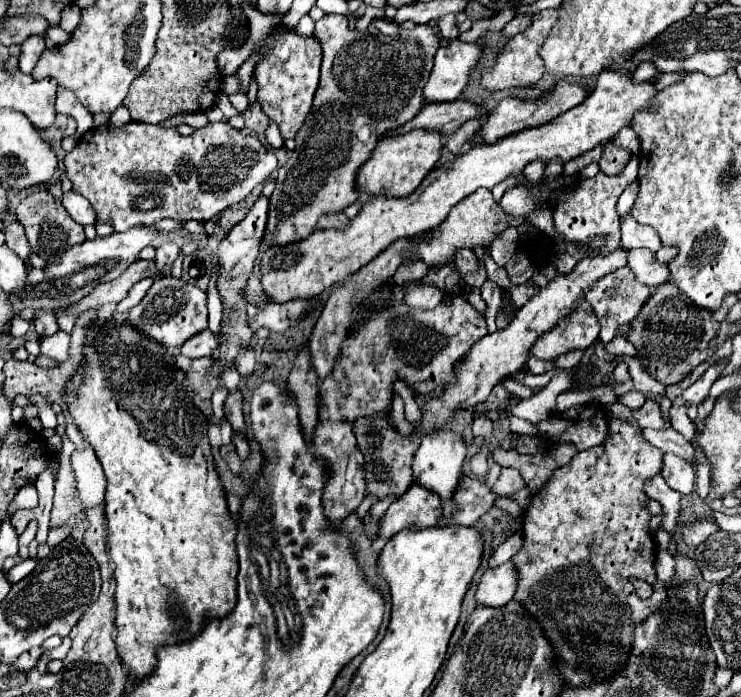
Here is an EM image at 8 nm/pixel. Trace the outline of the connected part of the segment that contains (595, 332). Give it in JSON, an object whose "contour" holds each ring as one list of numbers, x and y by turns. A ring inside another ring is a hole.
{"contour":[[587,302,579,312,571,312,567,320,559,320,559,328,555,332,547,332,547,336,539,338,531,350,529,356,535,356,539,360,553,360,561,354,567,354,571,350,585,350,599,338,599,324,591,312]]}

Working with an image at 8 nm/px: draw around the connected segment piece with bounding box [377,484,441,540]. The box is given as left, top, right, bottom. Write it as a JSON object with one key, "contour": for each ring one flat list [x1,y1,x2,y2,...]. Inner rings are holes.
{"contour":[[413,484,407,490,407,496,401,496,399,500,395,500,389,506,389,510,385,512,385,516,381,520,377,536,389,540,397,532,411,528,411,526,415,526,419,530,431,528,437,524,439,516,441,516,439,496]]}

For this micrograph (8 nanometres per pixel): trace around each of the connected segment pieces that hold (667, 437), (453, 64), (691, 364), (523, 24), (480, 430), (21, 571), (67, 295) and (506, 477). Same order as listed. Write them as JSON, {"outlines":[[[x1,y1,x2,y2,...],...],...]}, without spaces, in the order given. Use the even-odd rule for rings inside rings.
{"outlines":[[[643,428,643,436,647,438,647,442,651,442,655,448,659,448,661,452,673,452,673,454,681,454,685,460,689,460,691,464,695,464,693,460,693,446,691,442,687,442,675,428,663,428,663,430,649,430]],[[451,40,451,44,447,48,439,48,437,54,435,54,435,66,431,70,429,82,423,88,425,102,431,104,431,102,451,102,451,100,457,100,461,96,463,88,469,82,469,74,473,72,475,64,479,60,479,54,481,54,481,48,479,48,477,42,467,44,467,42]],[[663,282,643,304,637,318,631,320,627,340,637,348,639,358,651,360,653,356,665,356,665,372,669,372,669,384,679,384,701,362,715,354,709,342,717,336,719,324,711,320,711,312,699,308,679,292,673,282]],[[527,14,527,16,517,16,515,20,511,20,503,28,503,35,505,37,513,37,519,34,523,28,527,28,527,20,531,20,531,14]],[[485,416,473,420,473,434,475,436,491,436,493,434,493,422]],[[27,560,27,562,21,562,21,564,17,564,17,566,13,566,9,572,7,572,7,580,9,583,15,584,15,582,19,582,21,578,25,578,33,568,35,568,37,564,35,562,31,562,31,560]],[[139,226,139,228,131,228,123,234,117,234,113,232,111,236,107,238,95,238,95,240,85,240,83,244,77,244,73,248,69,248,63,256,51,260,47,264,47,268,43,270,37,270,37,268,31,268,29,270,29,276,27,276,27,284,23,286,23,292,15,292,15,296,9,296,11,304,15,304,15,314,19,314,21,308,33,308,33,310,55,310,55,308,61,308,61,306,67,306,67,304,75,304,79,302,83,296,87,296,99,282,109,282,117,276,121,276,127,266,131,266,135,260,139,260,139,252,147,246,151,246,151,242,159,236,159,228,155,226],[87,268,97,268,99,274,95,280,91,280,89,284,81,286,81,288,71,288,71,274,77,274,77,272,83,272]],[[503,468,499,480,493,486,493,492,497,496,511,496,523,488,525,488,525,480,523,480,521,472,517,468]]]}

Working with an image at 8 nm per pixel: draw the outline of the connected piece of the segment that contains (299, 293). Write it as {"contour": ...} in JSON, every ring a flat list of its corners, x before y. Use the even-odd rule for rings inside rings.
{"contour":[[603,72,597,76,597,82,591,90,591,94,587,96,587,100,583,100,577,108,573,108,571,112,565,112,563,116,559,116,559,120,553,120,551,124,545,124,543,128,529,128,523,132,517,132,515,136,507,136,505,140,499,140,499,144,493,146,475,146,469,152,457,156,453,162,435,168,427,174,427,178,421,182,421,186,405,196,405,198,369,198,359,216,355,220,349,222,347,230,339,232,339,230,315,230,309,238,295,242,291,246,273,246,267,252,263,252,261,256,261,290,263,296,269,302,287,302,287,300,295,300,295,298,313,298,325,290,329,290,333,284,347,280,349,276,353,276,359,268,363,268,365,264,369,264,381,250,385,250,391,242,395,242,397,238,409,238,427,230,437,228,449,214,449,210,461,202,463,198,467,198,471,192,475,192,477,188,493,188,495,184,499,184,501,180,505,180,507,176,511,176,513,172,521,172,525,168,525,164,533,162,535,158,543,158,543,160,551,160,555,156,559,156,563,162,573,160,581,154,585,154,587,150,593,150,599,144,607,144,611,142,621,128,629,126,633,120,635,112,643,112,643,110,653,110,651,102,655,98,659,90,655,88,655,80,647,80,647,82,635,82,633,74,621,74,621,72]]}

